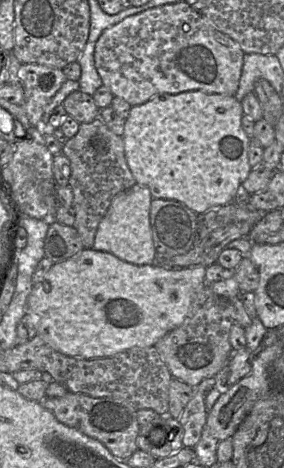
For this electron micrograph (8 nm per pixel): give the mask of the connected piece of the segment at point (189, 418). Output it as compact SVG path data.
M211 377L193 387L192 398L177 418L183 429L182 445L184 447L193 448L201 437L207 417L205 397L215 384L215 378Z

